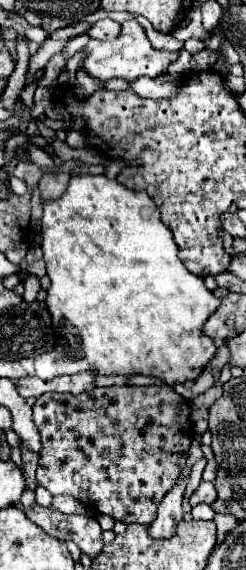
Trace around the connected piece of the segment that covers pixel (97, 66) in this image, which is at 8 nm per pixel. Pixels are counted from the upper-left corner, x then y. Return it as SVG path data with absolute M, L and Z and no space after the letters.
M125 21L121 25L121 33L115 39L111 39L111 41L89 39L89 43L85 47L85 59L81 61L81 69L85 69L85 73L89 73L91 77L95 77L99 81L109 81L113 77L137 79L141 75L159 77L167 69L167 65L175 59L177 59L177 53L153 49L143 27L137 21Z

